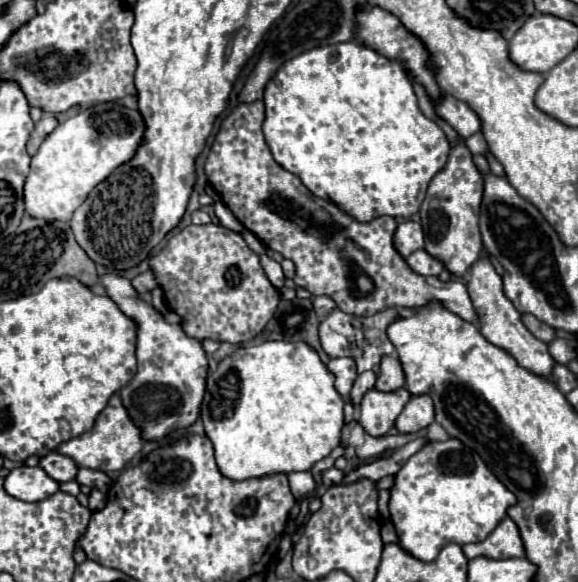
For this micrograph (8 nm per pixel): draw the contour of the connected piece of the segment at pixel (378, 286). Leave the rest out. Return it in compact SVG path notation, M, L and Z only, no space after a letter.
M263 100L239 104L219 126L209 156L205 174L227 204L231 214L261 242L293 260L293 282L313 296L325 294L337 302L337 308L355 316L371 316L389 306L411 308L423 298L439 298L451 312L467 322L479 322L479 314L471 304L467 286L461 282L441 282L437 276L421 276L413 272L405 258L393 246L397 220L379 216L371 222L359 222L339 210L331 200L311 194L303 182L281 168L265 144L261 126L265 120Z

